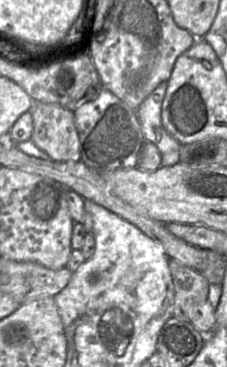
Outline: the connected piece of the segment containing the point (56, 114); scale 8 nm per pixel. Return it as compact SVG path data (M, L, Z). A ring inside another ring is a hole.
M34 102L31 140L54 162L81 160L74 112L52 103Z

